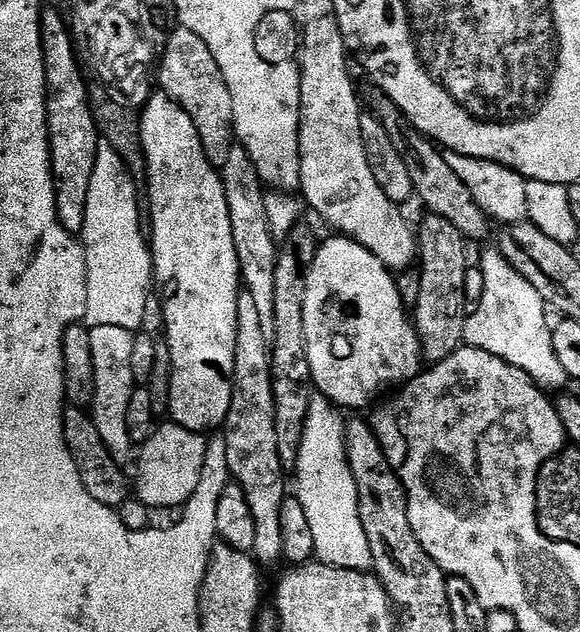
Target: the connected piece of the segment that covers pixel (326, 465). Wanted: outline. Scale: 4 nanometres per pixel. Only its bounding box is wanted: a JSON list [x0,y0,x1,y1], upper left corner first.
[296,393,374,571]

